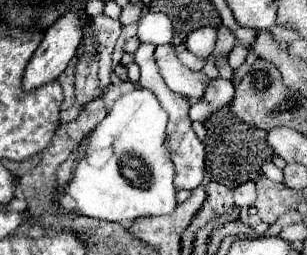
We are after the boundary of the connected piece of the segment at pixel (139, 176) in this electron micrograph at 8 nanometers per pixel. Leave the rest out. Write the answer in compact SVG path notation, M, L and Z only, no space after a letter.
M134 89L122 95L90 133L86 155L78 163L72 179L54 193L54 199L64 195L72 199L70 209L64 211L62 207L56 207L56 213L116 223L172 213L176 209L176 191L172 159L164 145L166 121L164 109L156 109L156 95L152 91Z

